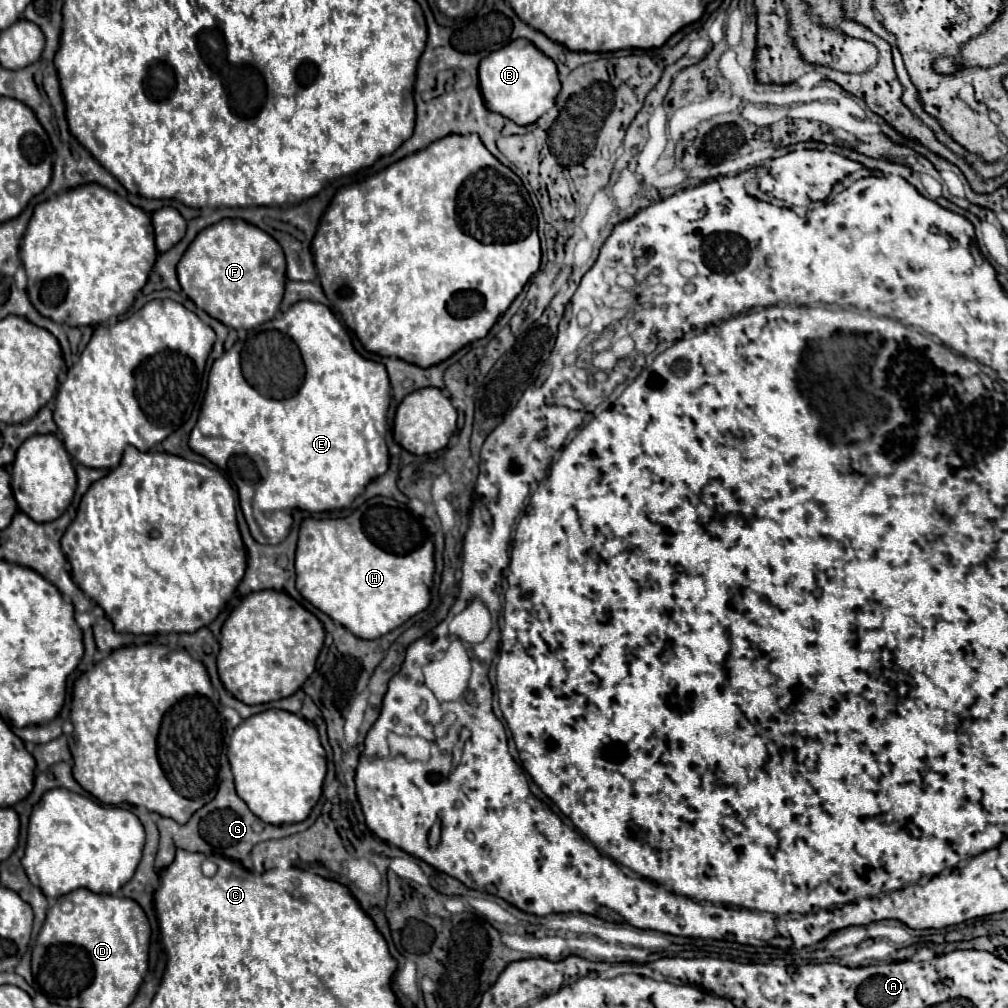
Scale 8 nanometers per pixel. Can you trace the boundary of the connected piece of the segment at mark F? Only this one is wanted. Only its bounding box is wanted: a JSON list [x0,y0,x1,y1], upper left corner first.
[177,219,285,329]

